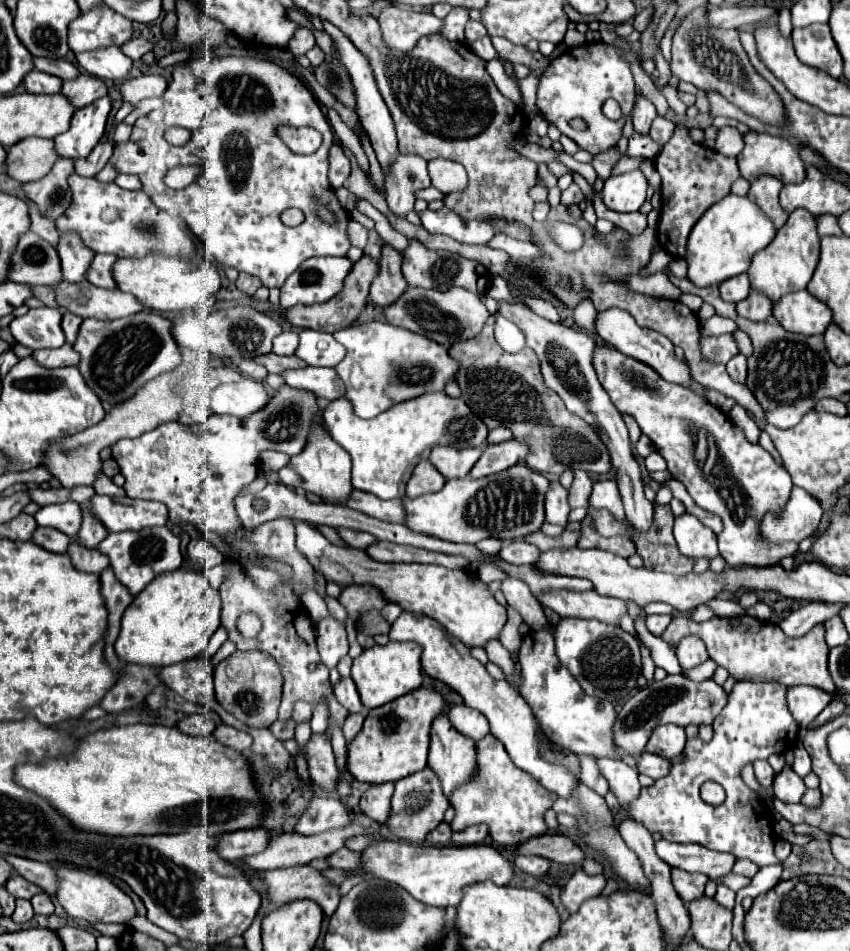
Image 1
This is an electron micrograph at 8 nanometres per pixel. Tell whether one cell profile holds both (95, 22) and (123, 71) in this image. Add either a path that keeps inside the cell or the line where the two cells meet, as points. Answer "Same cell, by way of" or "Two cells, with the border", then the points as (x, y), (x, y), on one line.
Two cells, with the border (75, 55), (89, 51), (96, 51), (97, 49), (104, 49), (105, 47), (118, 46)

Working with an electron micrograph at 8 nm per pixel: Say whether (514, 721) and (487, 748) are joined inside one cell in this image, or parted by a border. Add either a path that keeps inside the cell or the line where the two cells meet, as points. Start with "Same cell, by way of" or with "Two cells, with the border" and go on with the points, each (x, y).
Two cells, with the border (490, 732), (493, 732), (498, 742), (502, 743), (502, 746), (505, 746), (509, 757), (517, 767), (533, 775), (545, 789), (555, 794)

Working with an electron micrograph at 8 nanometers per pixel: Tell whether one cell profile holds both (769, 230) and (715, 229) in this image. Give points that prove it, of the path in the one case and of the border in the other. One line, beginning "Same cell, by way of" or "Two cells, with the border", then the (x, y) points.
Same cell, by way of (739, 230), (722, 222)

